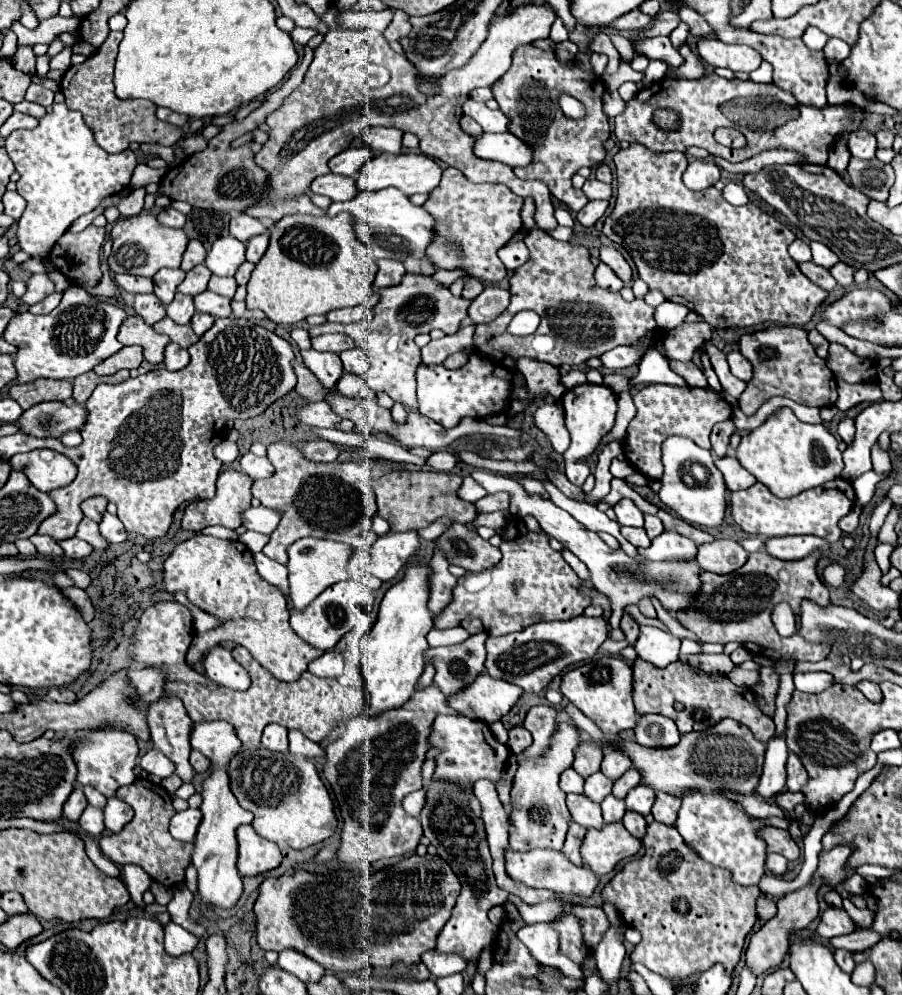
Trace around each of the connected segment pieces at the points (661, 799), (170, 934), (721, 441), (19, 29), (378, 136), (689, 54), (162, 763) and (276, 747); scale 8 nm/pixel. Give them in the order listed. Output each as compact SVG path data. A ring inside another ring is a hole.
M656 793L656 801L652 805L652 815L656 821L666 823L666 825L674 825L678 811L680 811L680 799L678 797L672 797L668 793Z
M172 921L164 927L164 931L166 931L166 941L164 941L166 953L170 953L174 957L182 955L182 953L190 953L198 943L198 939L190 931L186 931L184 927L180 927Z
M728 419L728 421L722 421L722 423L716 423L714 429L712 429L712 451L718 455L718 457L724 457L728 453L728 441L730 441L730 435L736 431L734 423Z
M54 15L50 19L40 21L40 25L36 29L32 29L30 33L26 33L26 27L18 21L14 21L10 29L16 33L20 45L36 45L36 43L52 43L56 35L72 33L78 29L78 25L80 25L80 19L76 19L76 17Z
M366 127L362 131L364 143L374 151L386 151L386 153L402 153L402 131L394 127Z
M687 43L680 48L680 54L684 58L684 63L680 67L676 67L674 71L668 71L666 77L704 77L704 73L708 73L702 65L702 61L696 57L696 53L690 49Z
M150 749L142 759L140 759L140 767L160 779L164 777L170 777L174 773L174 763L164 755L160 753L158 749Z
M270 723L264 727L264 733L262 733L262 745L270 751L286 751L288 749L288 737L286 737L286 729L276 725L276 723Z

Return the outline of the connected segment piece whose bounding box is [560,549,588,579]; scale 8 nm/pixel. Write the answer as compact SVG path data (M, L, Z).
M562 549L560 551L562 553L562 557L564 557L564 561L574 569L574 573L580 577L580 579L584 579L584 577L588 577L588 567L578 559L578 557L574 557L568 549Z

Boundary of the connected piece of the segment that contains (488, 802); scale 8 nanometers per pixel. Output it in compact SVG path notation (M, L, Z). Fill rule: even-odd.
M476 781L474 785L474 793L484 809L484 829L486 829L486 839L488 839L488 845L490 845L490 853L492 853L492 859L494 859L494 877L496 877L496 883L500 889L508 891L508 893L514 893L518 895L524 903L528 905L536 905L536 903L542 903L542 901L560 901L564 903L554 891L538 891L538 889L530 889L526 885L520 885L520 883L514 883L508 873L504 871L504 861L506 861L506 851L508 851L508 811L502 807L500 799L498 799L498 793L496 793L496 787L492 785L492 781Z

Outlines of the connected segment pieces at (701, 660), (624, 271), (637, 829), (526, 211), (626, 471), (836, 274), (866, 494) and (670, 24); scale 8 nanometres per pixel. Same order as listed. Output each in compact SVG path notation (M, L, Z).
M696 653L696 655L680 655L682 663L688 663L696 669L702 669L708 675L728 675L736 669L728 655L710 655L710 653Z
M602 247L600 249L600 261L604 261L608 267L614 269L614 273L624 281L624 283L630 283L632 281L632 269L628 265L628 261L622 257L622 253L614 247Z
M626 811L622 823L624 823L624 827L626 827L632 835L636 835L640 841L644 839L644 835L646 835L646 821L644 821L642 815L632 813L632 811Z
M526 199L526 201L524 201L524 209L522 209L522 223L524 223L524 227L526 227L526 229L532 229L532 227L536 227L532 199Z
M614 459L614 461L612 461L612 465L610 465L610 473L612 473L614 477L620 477L620 479L624 479L624 477L632 475L634 471L632 471L632 465L628 465L628 461Z
M836 263L836 265L830 269L830 273L832 273L832 277L836 279L838 285L842 285L842 287L852 287L852 285L854 285L854 279L852 279L854 267L850 267L850 265L846 265L846 263Z
M866 471L864 475L860 475L856 481L852 481L854 489L856 489L856 503L860 507L866 507L874 495L874 487L876 483L882 481L880 475L876 475L874 471Z
M666 11L662 15L656 17L656 25L644 33L640 33L640 37L652 37L652 35L670 35L670 31L680 23L680 17L678 13L672 13L672 11Z

